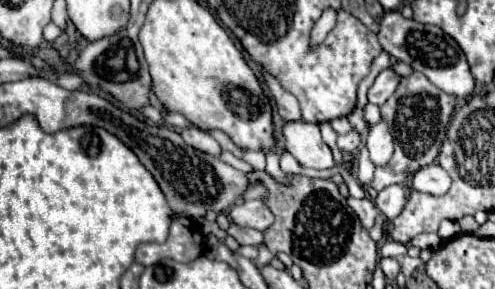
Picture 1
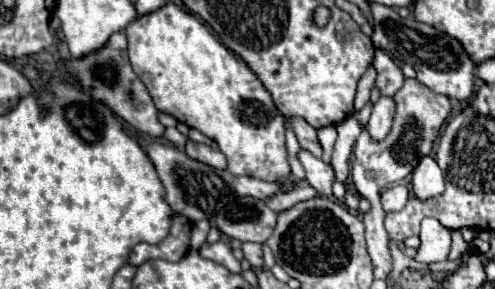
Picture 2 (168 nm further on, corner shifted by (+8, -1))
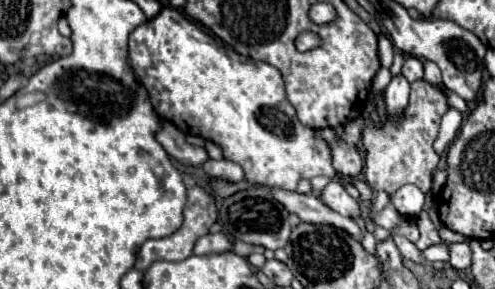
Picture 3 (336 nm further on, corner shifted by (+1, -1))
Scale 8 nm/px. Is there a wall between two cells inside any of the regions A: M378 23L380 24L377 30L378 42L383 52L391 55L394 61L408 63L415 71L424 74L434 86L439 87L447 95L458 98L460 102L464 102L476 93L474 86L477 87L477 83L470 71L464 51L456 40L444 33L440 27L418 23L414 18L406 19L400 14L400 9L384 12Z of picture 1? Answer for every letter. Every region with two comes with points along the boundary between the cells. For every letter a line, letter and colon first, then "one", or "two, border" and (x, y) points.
A: one

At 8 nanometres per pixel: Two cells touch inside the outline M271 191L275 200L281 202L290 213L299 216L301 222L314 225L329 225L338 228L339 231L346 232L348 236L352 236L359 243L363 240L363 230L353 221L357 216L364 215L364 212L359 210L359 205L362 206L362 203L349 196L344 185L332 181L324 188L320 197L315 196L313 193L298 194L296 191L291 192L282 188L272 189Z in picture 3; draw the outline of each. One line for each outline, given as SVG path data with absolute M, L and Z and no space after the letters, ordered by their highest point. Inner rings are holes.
M332 181L320 194L323 203L331 208L331 211L337 212L340 216L347 217L350 220L355 220L357 216L363 216L364 212L359 210L361 201L355 200L349 193L346 192L345 186Z
M276 188L271 190L275 200L281 202L283 206L299 218L301 222L314 225L329 225L338 228L339 231L346 232L348 236L355 238L361 243L363 240L363 230L358 224L347 217L340 216L335 211L331 211L321 197L315 196L313 193L298 194L298 192L283 190Z

